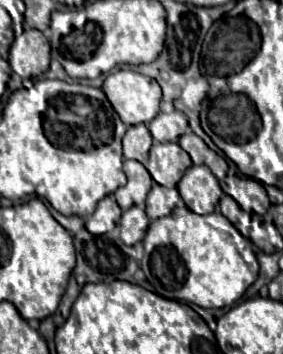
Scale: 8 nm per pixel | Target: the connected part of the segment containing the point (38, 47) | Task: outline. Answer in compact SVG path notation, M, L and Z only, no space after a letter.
M24 30L10 48L12 70L22 78L34 78L50 66L50 42L40 30Z

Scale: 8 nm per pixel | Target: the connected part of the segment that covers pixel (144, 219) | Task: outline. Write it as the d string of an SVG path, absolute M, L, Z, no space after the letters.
M132 206L130 210L122 212L120 218L120 238L122 242L128 246L134 246L136 242L140 242L148 230L148 216L144 209L138 206Z

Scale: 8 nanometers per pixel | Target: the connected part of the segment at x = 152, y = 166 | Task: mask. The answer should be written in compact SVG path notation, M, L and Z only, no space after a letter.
M156 142L150 150L148 172L150 176L166 188L176 188L182 174L192 166L190 156L174 142Z

